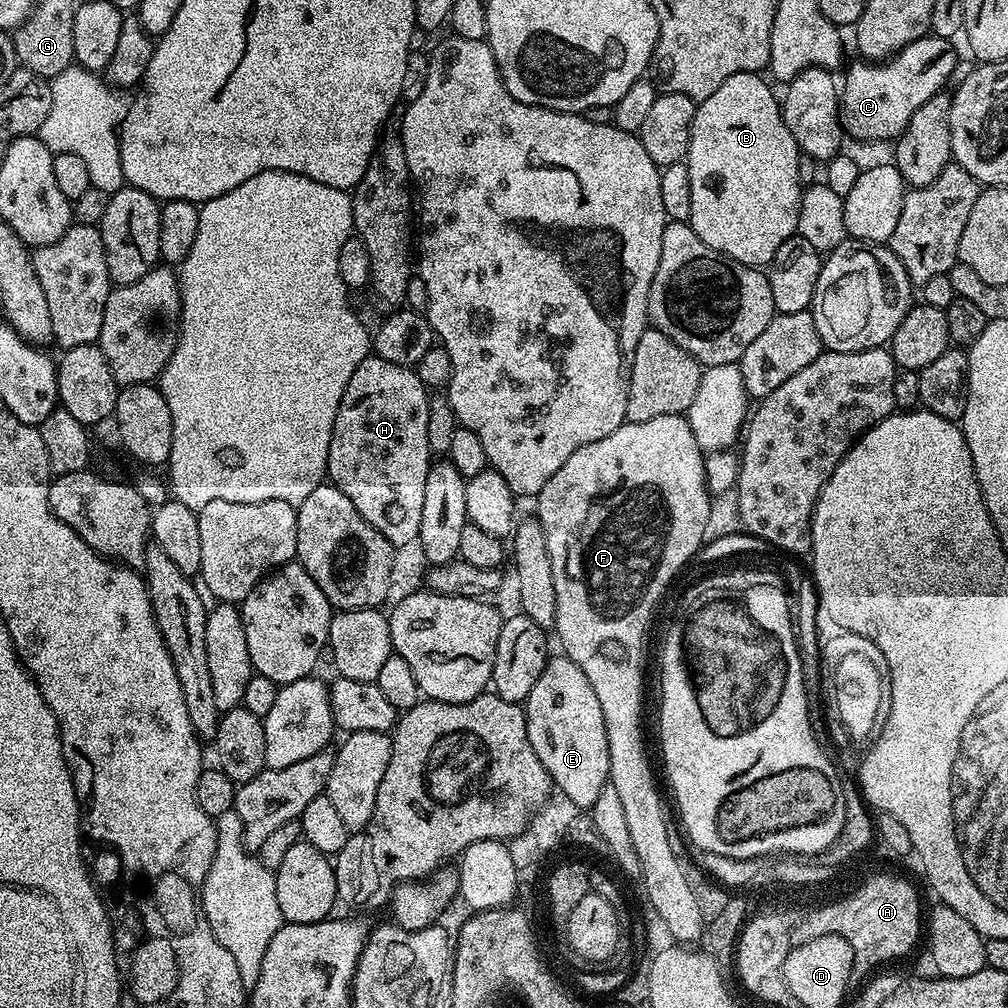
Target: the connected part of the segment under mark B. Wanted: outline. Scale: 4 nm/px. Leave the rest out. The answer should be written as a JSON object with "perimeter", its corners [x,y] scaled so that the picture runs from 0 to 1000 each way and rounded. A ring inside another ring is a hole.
{"perimeter":[[[733,71],[720,77],[704,97],[691,102],[681,156],[685,169],[685,212],[681,221],[715,254],[752,267],[765,262],[772,244],[790,233],[796,193],[796,152],[780,125],[775,100],[771,92],[766,92],[767,84],[758,77],[748,71]]]}

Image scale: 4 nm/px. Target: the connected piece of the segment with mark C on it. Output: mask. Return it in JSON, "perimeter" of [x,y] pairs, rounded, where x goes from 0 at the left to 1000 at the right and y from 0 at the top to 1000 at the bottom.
{"perimeter":[[[919,35],[911,38],[907,42],[903,42],[903,46],[899,46],[894,52],[890,52],[888,56],[881,57],[876,62],[852,62],[841,72],[838,73],[837,79],[835,75],[835,122],[837,130],[842,136],[845,135],[849,139],[881,139],[888,140],[889,136],[895,133],[895,129],[899,129],[899,121],[903,121],[903,117],[907,117],[907,111],[915,105],[915,101],[919,101],[928,93],[938,86],[937,82],[944,75],[944,70],[948,67],[948,52],[944,49],[946,46],[944,40],[936,40],[934,36]]]}

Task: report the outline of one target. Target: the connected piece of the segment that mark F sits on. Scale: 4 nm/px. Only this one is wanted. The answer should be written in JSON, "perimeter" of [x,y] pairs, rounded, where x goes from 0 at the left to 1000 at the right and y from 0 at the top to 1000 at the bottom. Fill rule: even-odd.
{"perimeter":[[[661,411],[653,415],[645,415],[645,419],[633,419],[624,421],[622,419],[615,422],[613,427],[601,431],[601,435],[593,435],[593,438],[585,438],[558,462],[554,462],[554,470],[538,482],[538,486],[531,493],[532,499],[531,511],[536,517],[540,533],[542,534],[542,546],[546,550],[546,565],[550,573],[550,589],[552,590],[552,617],[550,620],[550,631],[556,634],[559,650],[566,653],[571,660],[581,669],[585,681],[589,681],[589,689],[593,692],[593,700],[597,700],[597,712],[601,720],[601,736],[603,737],[603,747],[605,748],[605,760],[603,761],[603,773],[605,781],[612,785],[613,793],[617,796],[617,804],[621,811],[621,823],[625,823],[625,835],[629,835],[629,847],[633,847],[633,864],[637,866],[639,875],[637,880],[642,895],[647,896],[649,904],[655,908],[655,913],[659,916],[659,921],[668,929],[668,934],[676,938],[683,938],[699,928],[700,916],[696,907],[692,905],[691,894],[684,882],[680,869],[678,869],[675,853],[669,851],[669,846],[665,840],[665,818],[663,818],[663,810],[659,807],[659,794],[655,791],[655,782],[651,779],[651,770],[647,767],[647,758],[643,755],[643,746],[639,743],[639,630],[643,627],[643,618],[647,615],[647,606],[651,603],[651,598],[655,595],[655,590],[663,583],[663,578],[670,576],[674,572],[677,562],[688,550],[694,545],[695,540],[699,539],[702,528],[702,515],[706,512],[707,493],[702,487],[700,470],[698,469],[699,449],[692,442],[688,431],[683,422],[682,412]]]}

